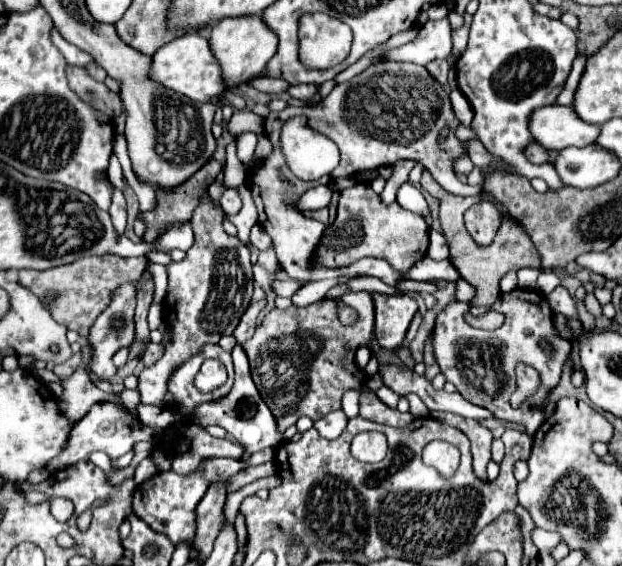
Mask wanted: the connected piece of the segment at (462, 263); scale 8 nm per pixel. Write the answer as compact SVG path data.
M423 170L421 186L433 198L439 200L439 220L441 220L441 228L443 228L443 234L445 234L447 244L449 244L449 260L453 262L453 266L457 268L457 272L461 274L461 278L465 278L475 288L475 296L471 300L473 306L485 306L485 308L491 306L497 300L499 280L507 272L517 272L521 268L537 268L537 270L543 270L541 268L539 252L535 250L535 246L533 246L529 234L525 232L525 228L515 218L503 216L503 222L499 226L499 232L497 232L495 242L491 246L481 248L481 246L477 246L473 242L473 238L469 236L469 232L465 230L465 224L463 224L465 210L469 206L481 202L481 196L455 196L455 194L449 194L447 190L443 190L437 184L437 180L429 174L429 170Z

